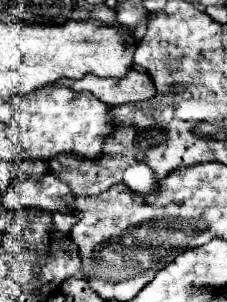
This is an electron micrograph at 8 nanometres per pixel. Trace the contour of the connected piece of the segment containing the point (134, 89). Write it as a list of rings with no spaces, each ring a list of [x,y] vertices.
[[[132,70],[126,78],[98,78],[98,76],[84,76],[84,80],[70,80],[63,78],[57,84],[68,87],[75,92],[92,92],[106,104],[126,104],[126,102],[142,102],[152,100],[158,94],[152,78],[144,72]]]

